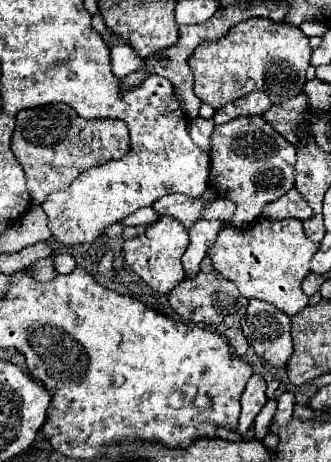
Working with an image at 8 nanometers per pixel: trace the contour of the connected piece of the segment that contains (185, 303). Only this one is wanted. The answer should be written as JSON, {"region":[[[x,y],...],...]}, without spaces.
{"region":[[[204,258],[200,264],[200,272],[194,278],[184,278],[176,288],[172,288],[172,292],[168,294],[168,302],[172,306],[174,312],[178,312],[184,320],[204,326],[208,330],[212,330],[214,334],[220,334],[222,338],[226,338],[226,342],[236,350],[236,354],[244,356],[248,346],[248,340],[242,334],[240,328],[240,320],[246,316],[246,308],[248,308],[248,300],[238,292],[236,284],[222,278],[214,268],[210,258]]]}

